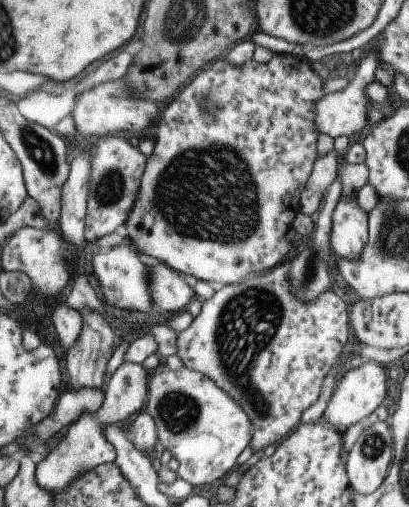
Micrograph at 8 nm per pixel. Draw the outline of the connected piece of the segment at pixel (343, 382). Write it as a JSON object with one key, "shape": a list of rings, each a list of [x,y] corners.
{"shape":[[[364,360],[360,367],[351,369],[337,378],[327,407],[323,411],[323,421],[344,433],[350,426],[371,414],[387,396],[389,381],[386,372],[386,368],[379,367],[376,362]]]}

